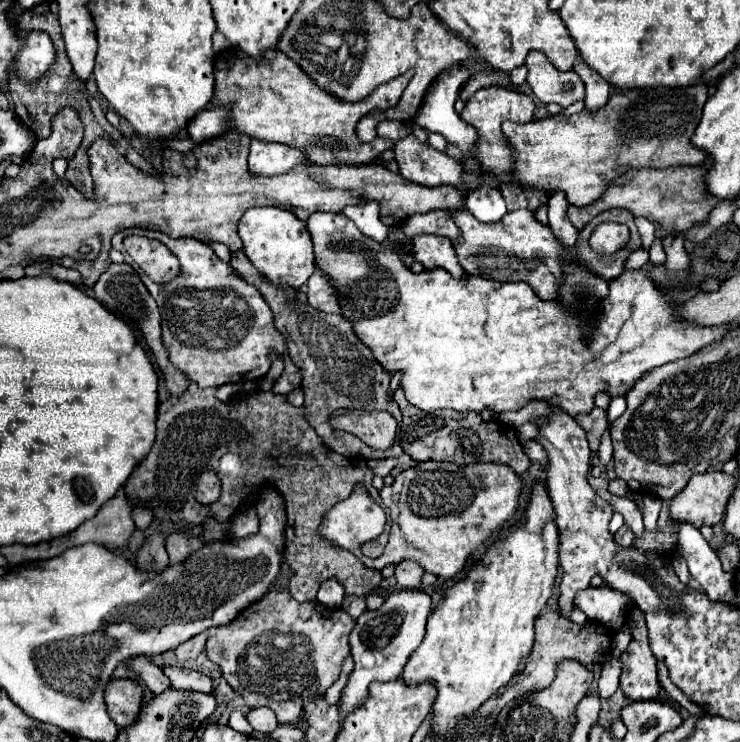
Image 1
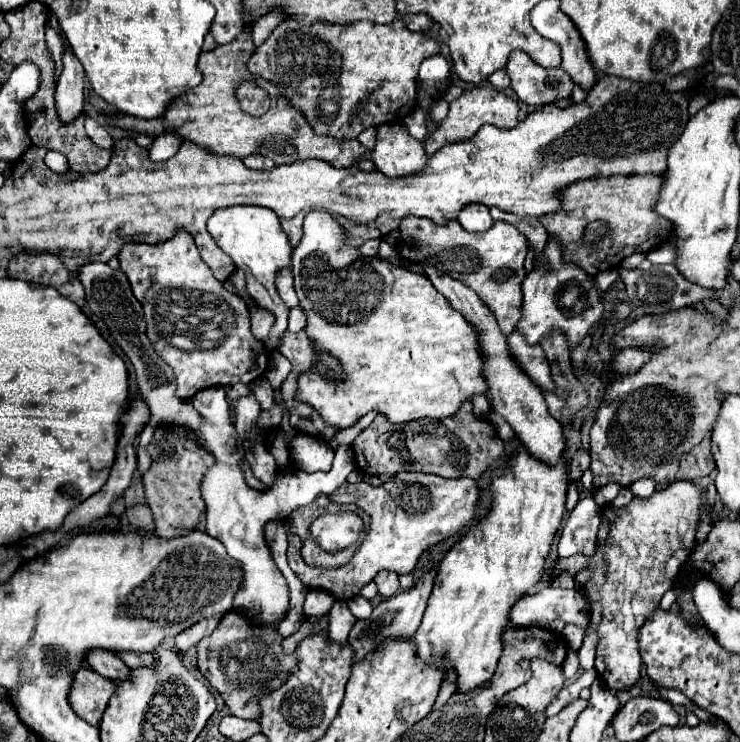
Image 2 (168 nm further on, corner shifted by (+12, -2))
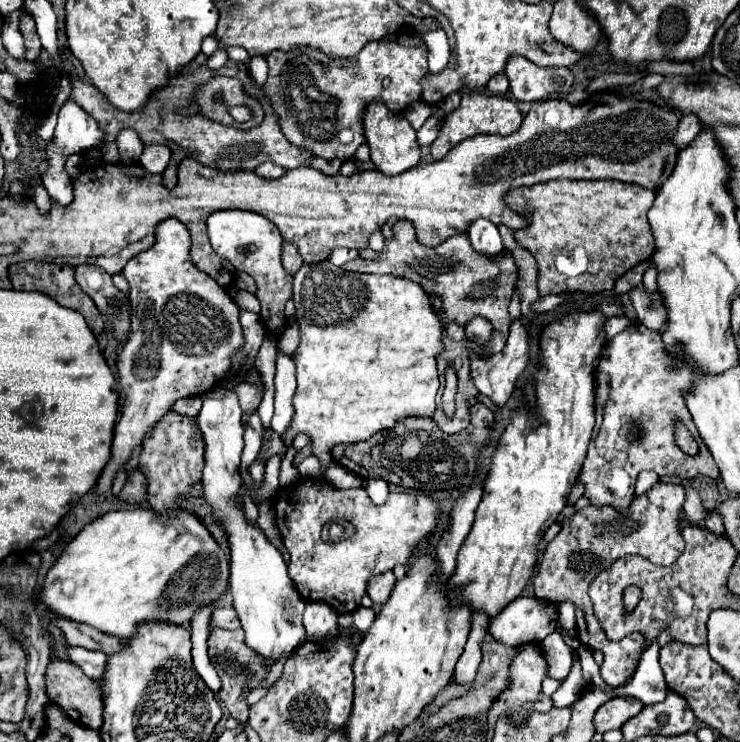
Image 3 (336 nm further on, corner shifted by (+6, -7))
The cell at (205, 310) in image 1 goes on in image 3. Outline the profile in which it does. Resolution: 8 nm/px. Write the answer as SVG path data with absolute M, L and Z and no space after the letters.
M164 219L156 227L156 243L148 251L134 255L124 267L122 275L130 285L130 303L132 303L132 319L130 319L130 335L118 353L118 381L124 389L124 405L120 421L116 423L116 437L112 443L112 457L106 463L100 481L98 493L110 489L116 471L128 461L132 449L142 443L146 433L156 425L156 419L162 419L172 407L176 399L194 397L210 391L230 369L230 355L240 347L242 327L238 323L238 305L230 299L230 295L206 273L198 271L194 263L190 263L190 233L178 219Z

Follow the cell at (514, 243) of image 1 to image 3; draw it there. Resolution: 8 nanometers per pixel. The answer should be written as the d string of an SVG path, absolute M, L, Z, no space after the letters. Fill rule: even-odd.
M398 221L392 227L392 233L394 235L390 239L386 239L386 245L378 253L376 259L372 259L372 261L352 259L342 269L360 271L360 273L388 273L394 277L404 277L404 279L416 281L428 295L438 295L442 299L442 311L446 315L442 319L442 327L444 327L442 355L448 357L448 363L452 363L452 367L456 369L456 375L458 375L456 413L452 419L448 419L448 431L458 433L458 431L466 429L468 421L470 421L466 399L478 395L478 389L474 387L472 377L470 377L470 353L474 353L478 357L496 355L506 345L506 335L510 333L508 305L514 295L514 279L516 279L514 259L510 259L510 255L506 255L506 251L502 255L498 255L498 259L486 259L484 255L478 255L470 247L470 241L464 233L446 239L438 247L424 247L422 243L418 243L418 239L414 235L414 227L408 221ZM474 317L484 317L494 327L490 343L486 347L478 345L474 341L456 343L448 337L448 333L446 333L448 321L456 321L460 327L466 327L466 323Z

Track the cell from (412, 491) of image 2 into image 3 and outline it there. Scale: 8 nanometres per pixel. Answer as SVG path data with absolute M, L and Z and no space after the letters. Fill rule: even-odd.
M300 479L292 483L290 487L280 487L276 493L276 523L280 529L282 539L288 543L290 551L290 579L296 585L300 597L304 601L324 601L330 607L334 607L338 613L352 613L360 599L366 593L366 583L372 575L380 575L382 571L390 571L394 565L402 563L406 565L412 557L412 549L418 545L418 541L426 539L434 527L438 525L438 501L434 501L428 495L414 495L410 491L398 491L390 493L384 505L374 505L366 491L360 489L336 489L330 483L320 483L320 479ZM334 519L346 519L354 525L354 535L342 541L324 541L322 539L322 527L326 521Z

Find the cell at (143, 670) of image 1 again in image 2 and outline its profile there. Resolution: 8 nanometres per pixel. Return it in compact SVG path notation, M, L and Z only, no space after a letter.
M94 650L88 652L86 662L94 668L94 672L98 672L100 676L108 678L108 680L128 680L130 678L130 668L114 654L108 650Z

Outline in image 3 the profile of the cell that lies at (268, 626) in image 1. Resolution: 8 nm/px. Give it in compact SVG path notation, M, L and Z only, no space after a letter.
M212 627L210 637L208 637L208 655L210 655L210 661L212 661L218 677L222 679L222 691L218 695L220 701L230 711L230 715L238 723L244 725L246 719L248 719L246 691L260 687L260 681L266 677L268 667L262 667L262 663L258 663L258 655L248 651L248 647L242 643L242 629L226 631L226 629L220 629L220 627Z

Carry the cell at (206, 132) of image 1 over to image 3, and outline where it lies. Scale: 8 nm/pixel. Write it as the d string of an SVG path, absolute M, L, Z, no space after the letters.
M146 145L140 155L140 165L148 173L162 173L170 161L170 149L162 145Z

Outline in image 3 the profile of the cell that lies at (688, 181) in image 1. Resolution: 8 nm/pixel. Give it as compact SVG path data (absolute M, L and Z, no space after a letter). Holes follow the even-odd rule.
M570 180L546 181L532 187L516 187L504 195L504 203L518 215L528 217L528 227L514 233L518 245L528 249L538 263L538 293L600 293L614 289L614 281L624 275L628 269L638 265L644 259L650 259L654 253L654 237L650 235L650 225L646 219L648 209L654 203L656 193L638 185L622 183L617 180ZM584 247L588 255L588 269L578 277L566 277L556 271L554 257L562 249Z

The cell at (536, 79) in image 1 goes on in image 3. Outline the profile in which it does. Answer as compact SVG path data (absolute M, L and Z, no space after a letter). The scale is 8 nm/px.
M512 55L506 61L504 75L508 77L510 93L516 97L516 101L542 101L542 99L550 97L552 93L564 97L572 89L572 83L574 83L574 75L570 69L566 69L566 67L538 67L520 55Z

